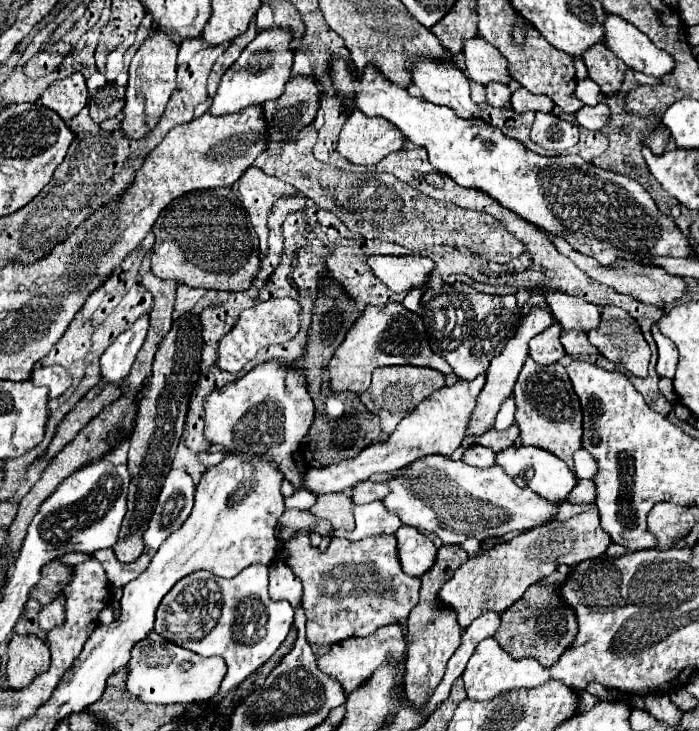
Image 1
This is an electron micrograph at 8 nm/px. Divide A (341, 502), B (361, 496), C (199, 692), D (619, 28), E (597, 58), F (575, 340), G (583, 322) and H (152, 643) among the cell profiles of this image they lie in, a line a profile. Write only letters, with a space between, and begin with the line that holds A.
A
B
C H
D
E
F
G

